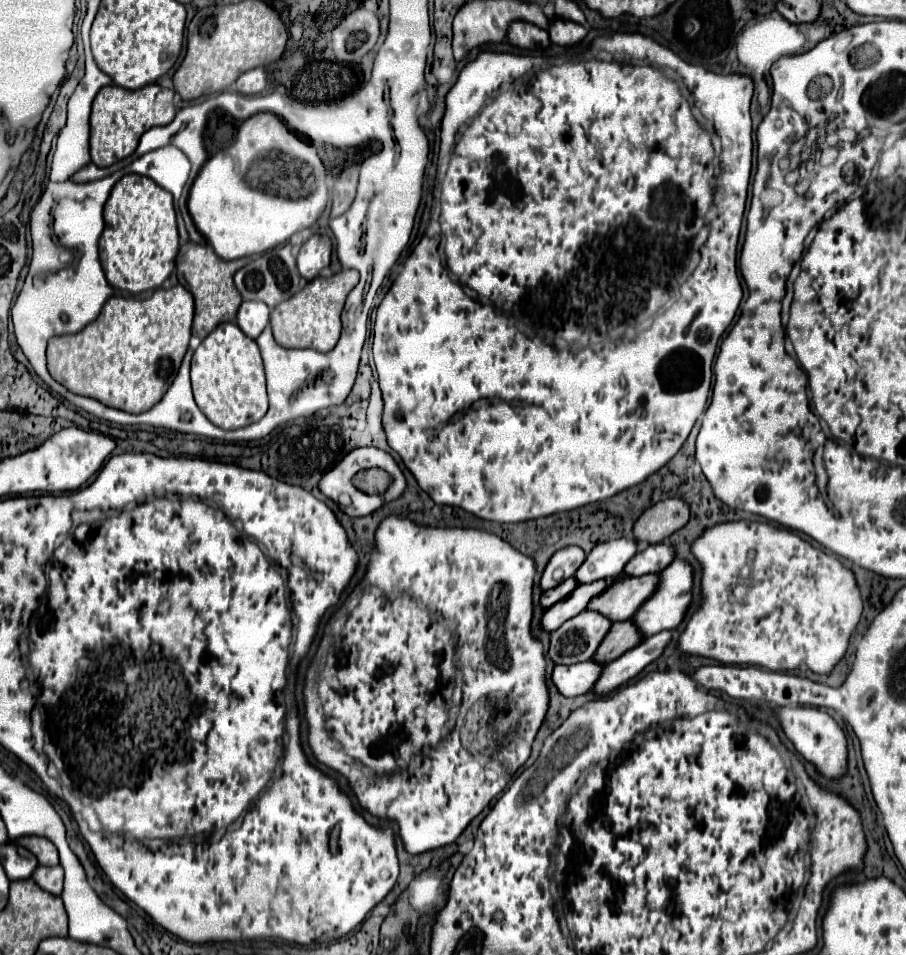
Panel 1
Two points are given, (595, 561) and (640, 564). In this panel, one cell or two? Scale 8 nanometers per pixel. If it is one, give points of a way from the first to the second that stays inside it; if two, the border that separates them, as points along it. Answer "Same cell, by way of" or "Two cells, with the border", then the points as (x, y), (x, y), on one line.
Two cells, with the border (623, 576), (623, 571), (626, 567), (626, 564), (637, 554), (637, 551), (639, 551), (641, 547)

